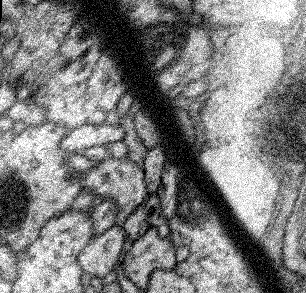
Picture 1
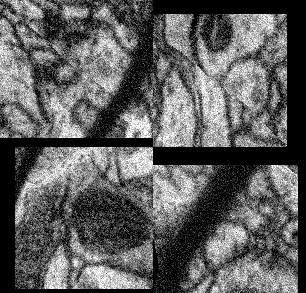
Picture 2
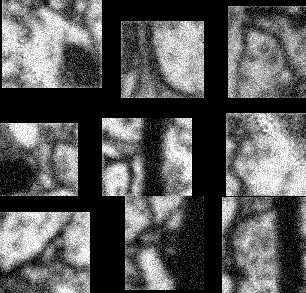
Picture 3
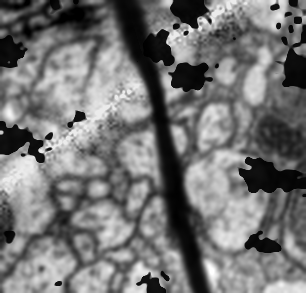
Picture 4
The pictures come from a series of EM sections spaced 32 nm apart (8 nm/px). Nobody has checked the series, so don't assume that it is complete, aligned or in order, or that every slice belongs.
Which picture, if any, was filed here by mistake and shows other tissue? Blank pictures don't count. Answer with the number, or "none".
2

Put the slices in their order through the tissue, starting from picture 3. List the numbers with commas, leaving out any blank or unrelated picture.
3, 4, 1

